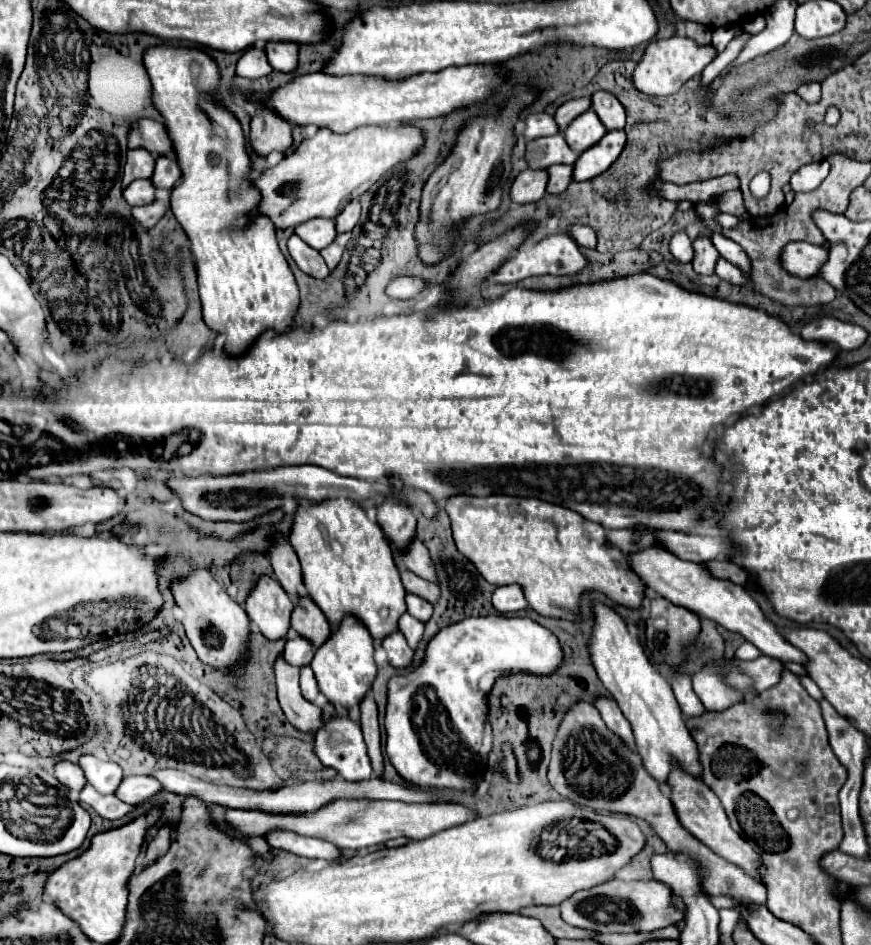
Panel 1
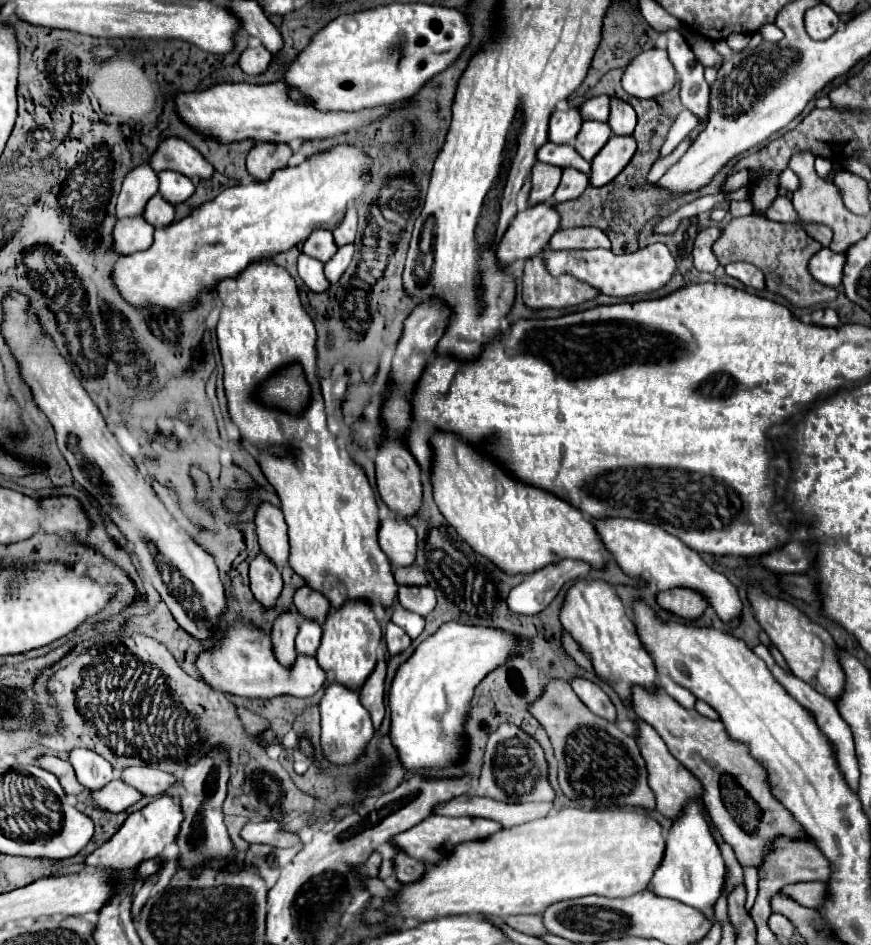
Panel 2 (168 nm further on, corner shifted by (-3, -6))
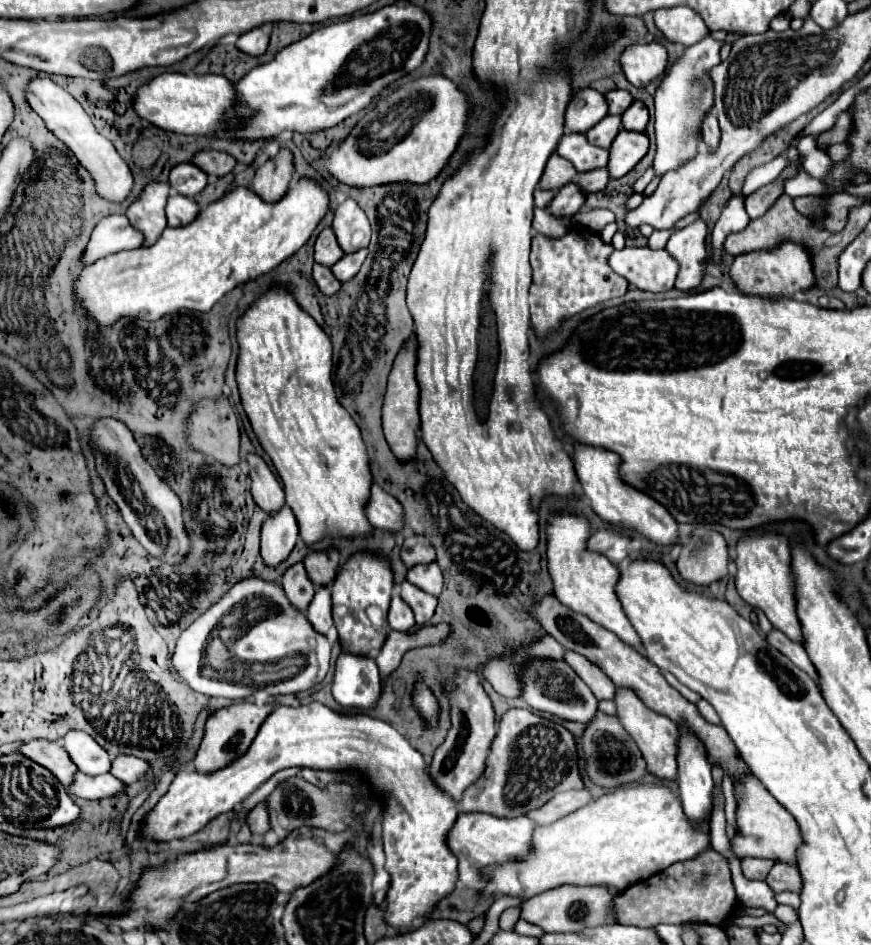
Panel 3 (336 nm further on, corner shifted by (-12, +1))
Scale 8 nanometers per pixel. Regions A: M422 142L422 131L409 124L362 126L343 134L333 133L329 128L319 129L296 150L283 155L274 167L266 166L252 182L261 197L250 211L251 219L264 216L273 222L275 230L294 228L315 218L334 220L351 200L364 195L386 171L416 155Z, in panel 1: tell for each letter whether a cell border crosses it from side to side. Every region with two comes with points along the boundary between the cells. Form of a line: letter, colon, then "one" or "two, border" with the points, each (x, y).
A: one

